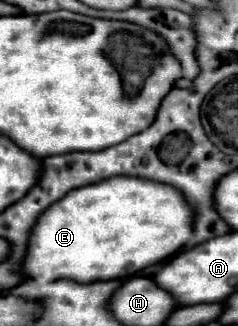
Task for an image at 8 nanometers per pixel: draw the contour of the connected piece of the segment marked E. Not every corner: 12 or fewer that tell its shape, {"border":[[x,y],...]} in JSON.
{"border":[[115,176],[43,212],[31,280],[127,278],[181,250],[195,210]]}

